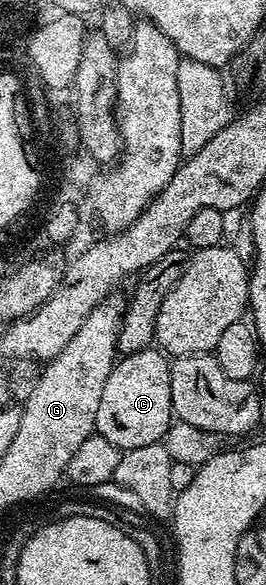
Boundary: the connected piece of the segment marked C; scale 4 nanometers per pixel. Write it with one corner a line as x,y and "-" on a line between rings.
158,348
119,357
108,376
108,384
104,384
104,396
100,396
100,409
96,411
94,425
97,437
108,440
122,452
162,442
175,417
170,364
171,359

